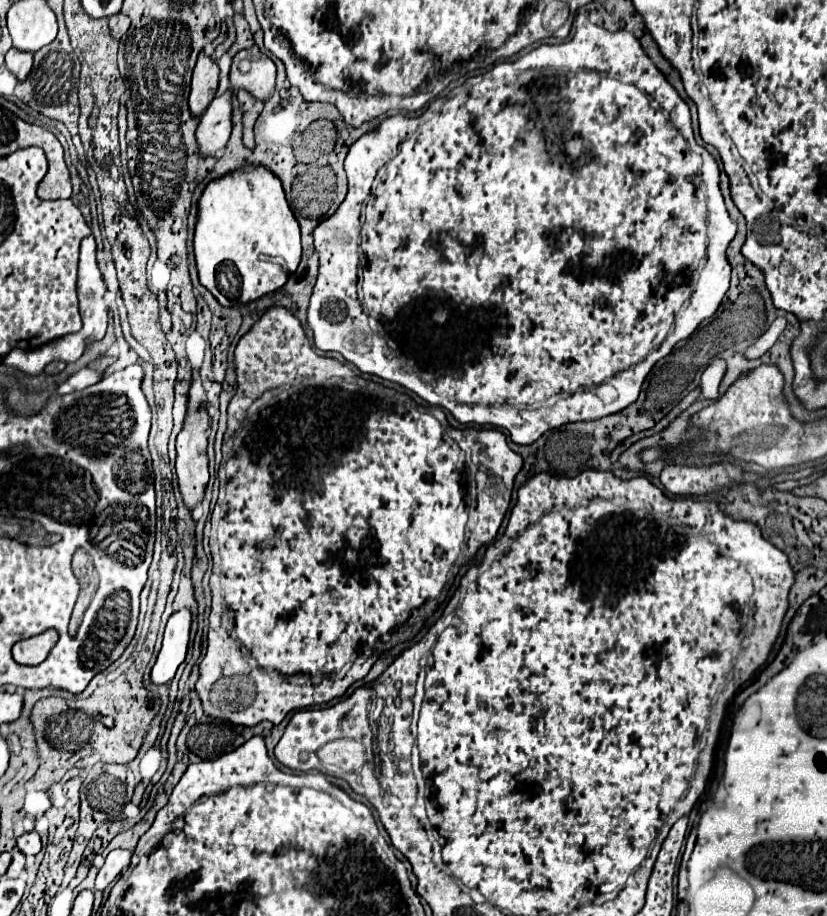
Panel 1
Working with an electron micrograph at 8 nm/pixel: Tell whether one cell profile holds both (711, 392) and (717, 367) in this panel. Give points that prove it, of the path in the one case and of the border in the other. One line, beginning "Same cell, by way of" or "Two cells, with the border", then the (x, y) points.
Same cell, by way of (711, 380)

